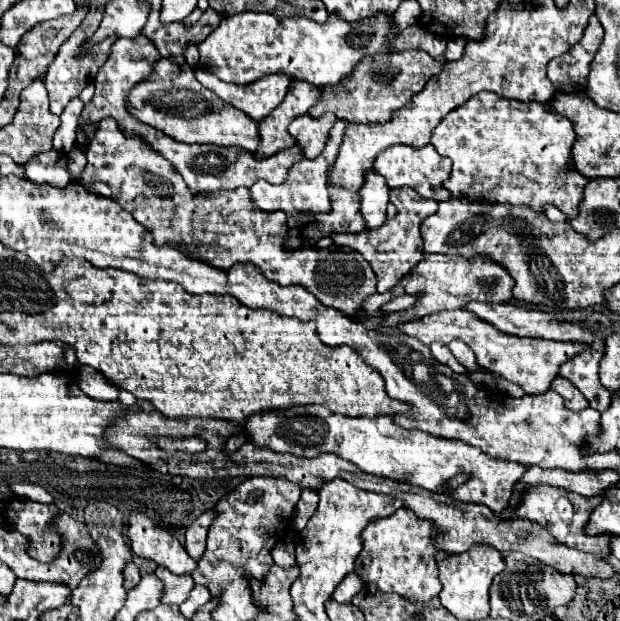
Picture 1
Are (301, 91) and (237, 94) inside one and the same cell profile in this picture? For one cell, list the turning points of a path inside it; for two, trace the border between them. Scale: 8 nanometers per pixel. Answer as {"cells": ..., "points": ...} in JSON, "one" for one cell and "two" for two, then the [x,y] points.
{"cells":"two","points":[[259,123],[285,98],[291,79]]}

